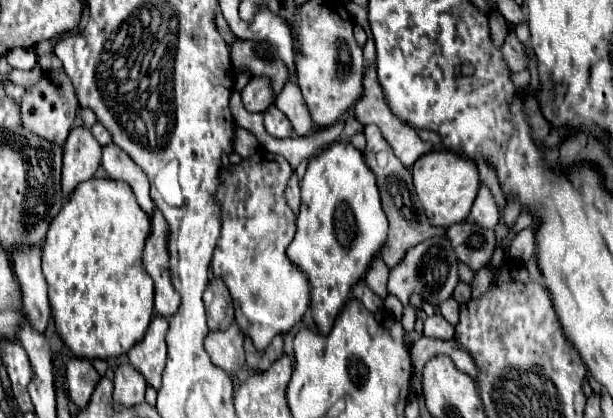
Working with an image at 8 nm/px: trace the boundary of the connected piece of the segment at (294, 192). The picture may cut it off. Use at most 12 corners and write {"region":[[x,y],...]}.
{"region":[[292,174],[286,188],[286,202],[292,212],[300,208],[300,182]]}

